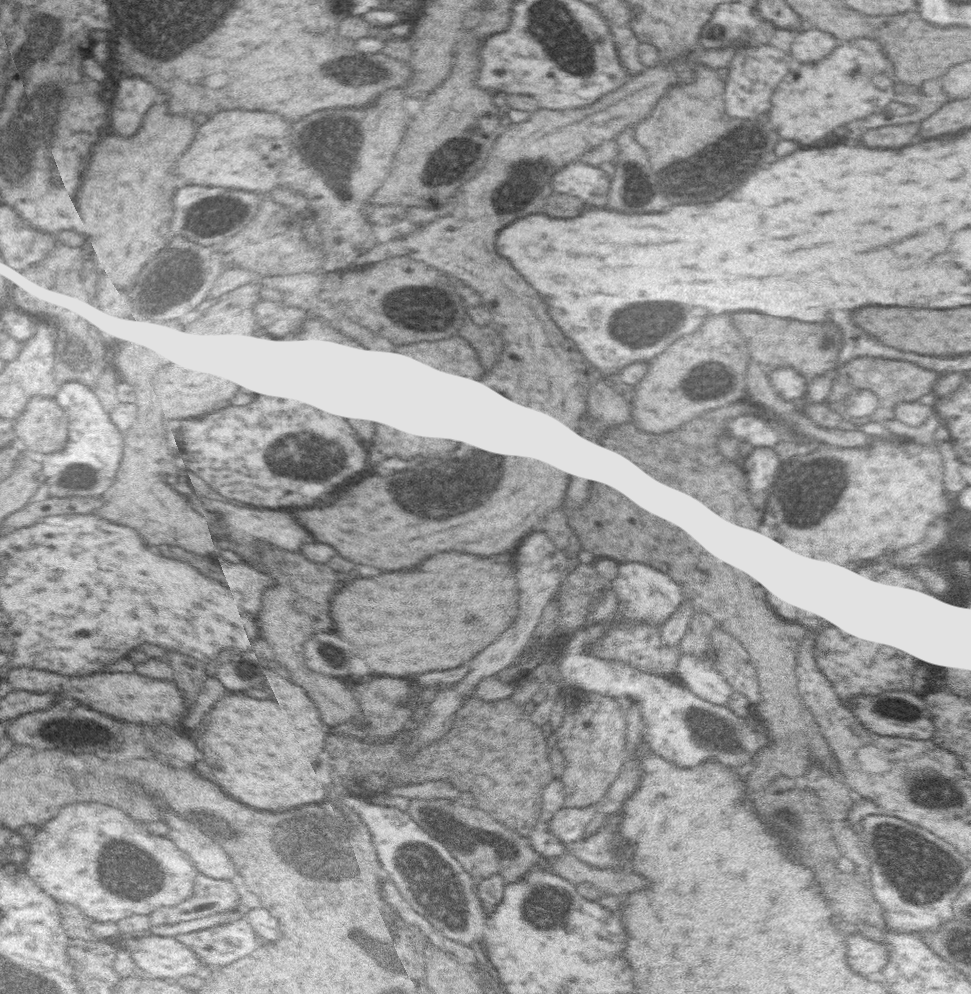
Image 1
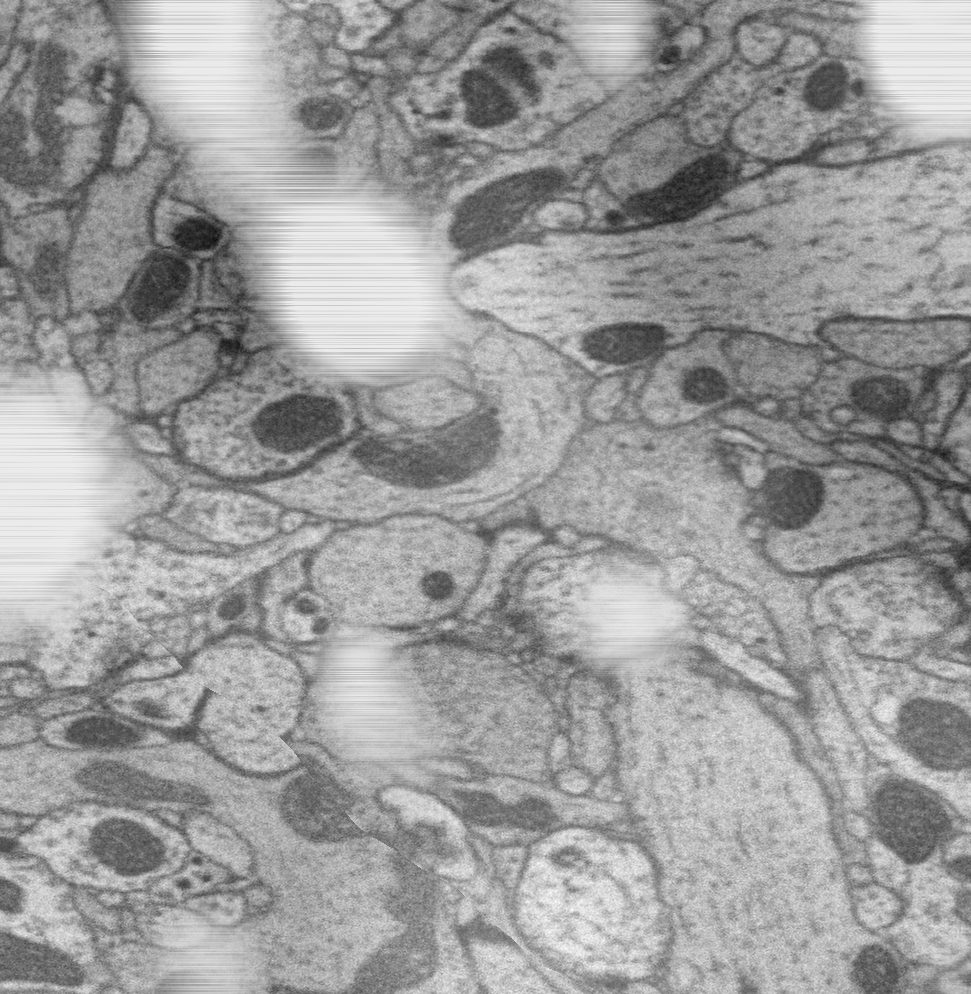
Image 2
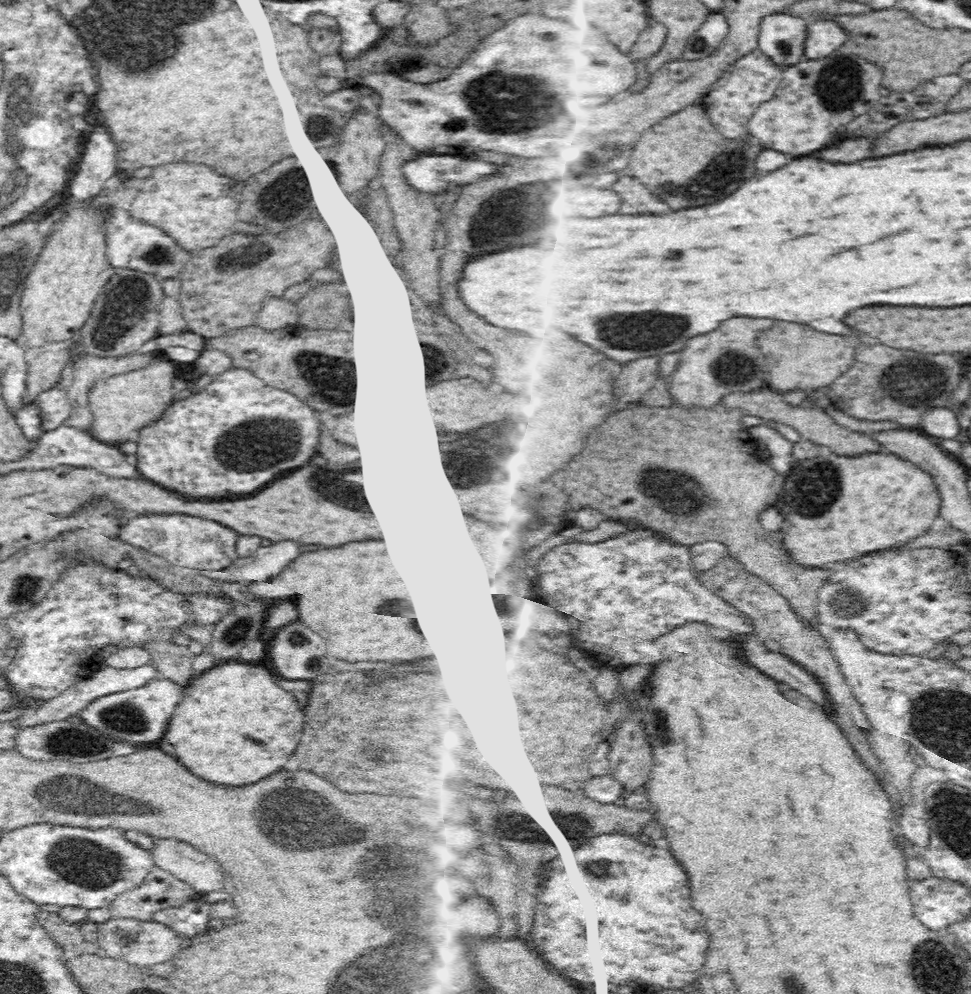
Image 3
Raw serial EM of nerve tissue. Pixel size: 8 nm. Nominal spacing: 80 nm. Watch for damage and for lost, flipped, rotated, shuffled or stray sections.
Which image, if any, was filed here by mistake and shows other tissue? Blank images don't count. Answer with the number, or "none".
none

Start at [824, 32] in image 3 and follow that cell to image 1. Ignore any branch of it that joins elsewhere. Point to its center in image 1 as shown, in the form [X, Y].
[807, 47]

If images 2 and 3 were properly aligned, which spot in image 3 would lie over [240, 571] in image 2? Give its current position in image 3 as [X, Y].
[238, 605]

